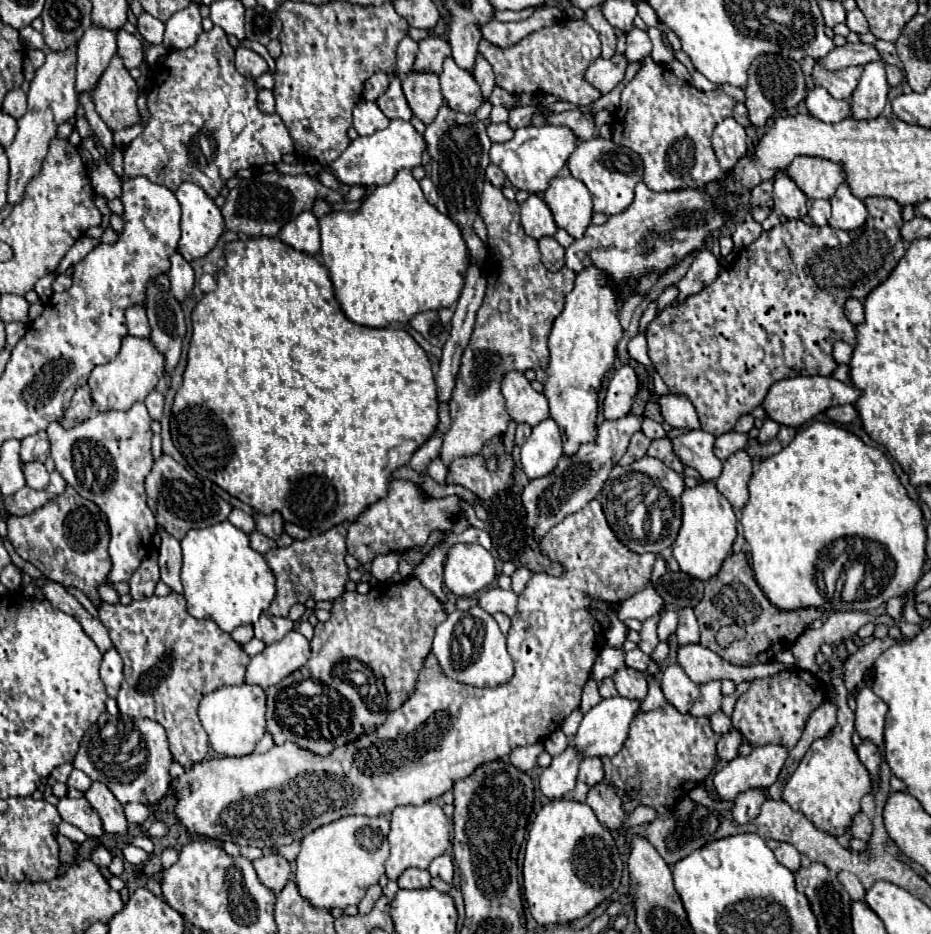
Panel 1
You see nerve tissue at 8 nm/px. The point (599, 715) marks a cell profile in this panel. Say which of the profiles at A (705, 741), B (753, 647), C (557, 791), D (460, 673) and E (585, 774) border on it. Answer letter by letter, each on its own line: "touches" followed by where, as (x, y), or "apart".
A: touches (625, 740)
B: apart
C: touches (577, 749)
D: apart
E: touches (591, 756)

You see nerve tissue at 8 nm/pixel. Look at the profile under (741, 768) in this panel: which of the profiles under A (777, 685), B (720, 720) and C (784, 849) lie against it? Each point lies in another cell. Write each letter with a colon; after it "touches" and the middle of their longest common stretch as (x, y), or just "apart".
A: touches (771, 743)
B: apart
C: apart

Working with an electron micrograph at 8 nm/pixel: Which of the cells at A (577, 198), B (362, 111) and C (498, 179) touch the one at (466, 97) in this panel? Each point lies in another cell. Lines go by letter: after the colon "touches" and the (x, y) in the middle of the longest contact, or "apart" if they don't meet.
A: apart
B: apart
C: apart

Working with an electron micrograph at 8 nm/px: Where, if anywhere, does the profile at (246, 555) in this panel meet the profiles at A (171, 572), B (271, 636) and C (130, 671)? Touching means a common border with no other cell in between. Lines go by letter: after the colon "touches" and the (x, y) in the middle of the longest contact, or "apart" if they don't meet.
A: touches (181, 566)
B: touches (260, 615)
C: touches (202, 618)

